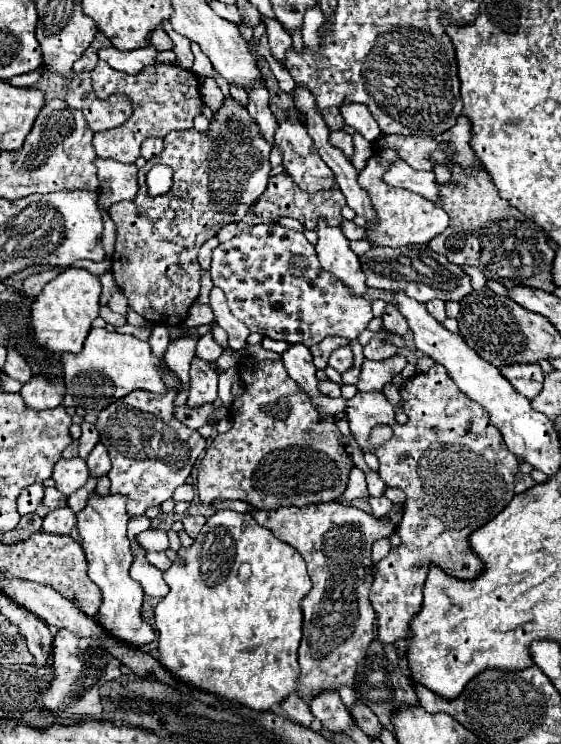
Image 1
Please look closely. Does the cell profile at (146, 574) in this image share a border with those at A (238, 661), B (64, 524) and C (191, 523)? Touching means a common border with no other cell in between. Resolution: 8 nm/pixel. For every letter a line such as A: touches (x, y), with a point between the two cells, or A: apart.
A: touches (167, 585)
B: apart
C: apart

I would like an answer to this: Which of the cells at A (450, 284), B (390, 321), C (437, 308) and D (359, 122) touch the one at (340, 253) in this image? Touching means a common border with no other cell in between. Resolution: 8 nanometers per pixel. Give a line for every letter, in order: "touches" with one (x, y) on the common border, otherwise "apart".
A: touches (362, 270)
B: apart
C: apart
D: apart

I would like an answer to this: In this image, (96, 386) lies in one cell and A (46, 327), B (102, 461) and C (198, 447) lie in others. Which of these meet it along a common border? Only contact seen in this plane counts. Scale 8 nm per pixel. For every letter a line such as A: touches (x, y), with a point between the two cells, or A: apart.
A: touches (80, 349)
B: apart
C: touches (130, 393)

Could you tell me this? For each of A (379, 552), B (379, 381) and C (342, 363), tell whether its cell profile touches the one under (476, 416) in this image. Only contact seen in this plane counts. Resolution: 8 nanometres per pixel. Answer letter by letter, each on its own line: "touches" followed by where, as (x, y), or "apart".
A: touches (380, 560)
B: touches (370, 391)
C: apart

